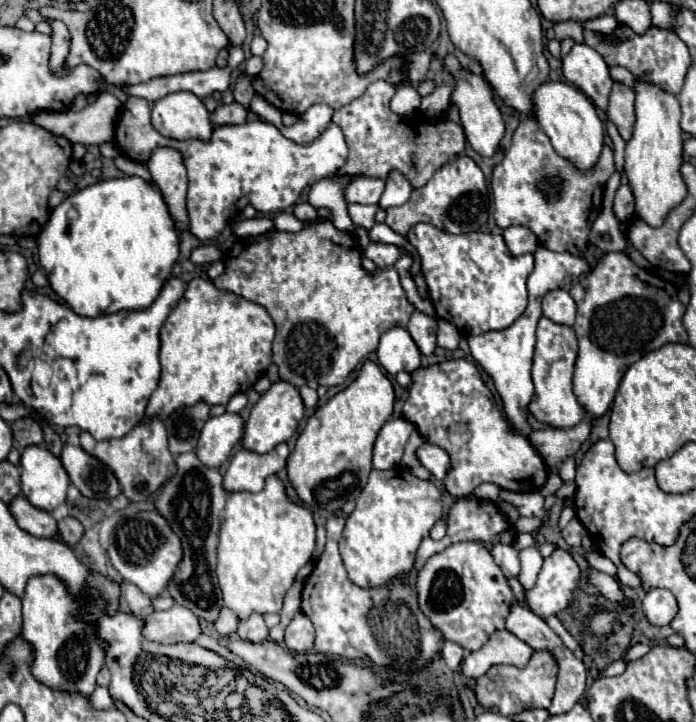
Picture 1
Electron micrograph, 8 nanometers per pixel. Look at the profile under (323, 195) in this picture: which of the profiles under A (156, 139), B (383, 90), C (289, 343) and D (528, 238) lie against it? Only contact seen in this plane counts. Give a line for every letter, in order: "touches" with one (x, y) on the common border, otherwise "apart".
A: touches (319, 179)
B: touches (344, 175)
C: touches (332, 220)
D: apart

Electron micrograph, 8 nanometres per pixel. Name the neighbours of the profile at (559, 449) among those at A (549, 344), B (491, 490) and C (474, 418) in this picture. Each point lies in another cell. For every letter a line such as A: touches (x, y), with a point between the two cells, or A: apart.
A: touches (567, 427)
B: apart
C: touches (539, 454)

